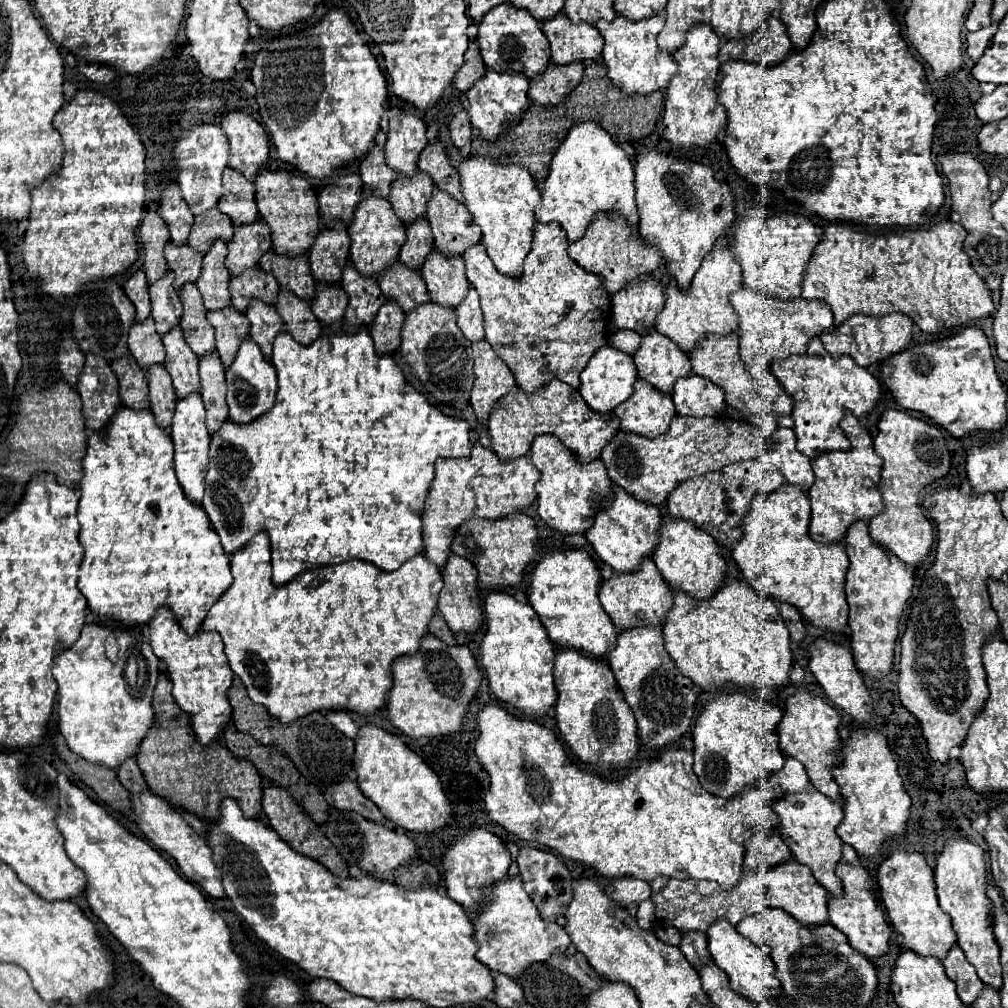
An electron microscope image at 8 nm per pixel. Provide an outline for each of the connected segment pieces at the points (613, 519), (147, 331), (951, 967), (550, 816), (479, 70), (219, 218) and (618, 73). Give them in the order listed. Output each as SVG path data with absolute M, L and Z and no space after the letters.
M613 486L613 502L609 510L595 514L595 524L587 530L587 540L593 544L597 556L609 564L615 572L637 572L645 558L651 558L655 546L659 544L661 510L641 500L635 500L623 488Z
M149 318L143 324L135 324L129 332L129 352L143 370L165 362L165 348L161 336L155 332L155 322Z
M957 944L949 952L949 956L943 960L943 966L947 976L957 984L957 996L963 1000L965 1006L971 1006L981 994L985 984L979 980L975 968L967 962L963 950L959 950Z
M485 706L477 714L479 738L475 754L491 776L491 786L485 796L485 806L497 824L521 840L537 842L541 846L557 850L585 868L593 868L603 878L631 876L645 882L653 878L681 878L687 874L695 880L713 880L721 888L735 888L743 874L745 842L753 834L765 834L779 826L779 816L771 804L785 794L805 792L809 778L799 760L787 756L785 768L771 778L747 786L747 794L731 800L715 798L703 792L695 772L693 754L687 750L661 750L659 760L643 760L639 768L627 772L615 782L607 782L597 774L579 770L565 754L563 744L549 728L543 728L531 720L519 720L501 706Z
M471 40L471 42L469 42L469 50L465 52L465 62L463 62L463 66L459 68L453 86L455 86L459 92L467 92L467 90L471 88L471 84L475 84L475 80L479 80L481 76L485 76L485 72L487 72L487 68L485 68L483 58L481 58L481 54L479 54L477 42Z
M211 210L195 218L195 224L189 236L189 246L199 254L205 254L209 252L215 240L229 242L231 238L233 238L231 220L227 220L227 216L223 216L219 210Z
M665 14L641 20L641 22L631 22L627 18L617 16L615 22L605 22L599 20L595 24L595 28L601 32L603 40L605 40L605 48L603 48L603 60L607 64L609 70L609 78L611 82L629 96L635 94L651 94L657 90L665 90L671 82L671 78L677 74L677 64L671 58L671 54L661 52L657 48L657 34L663 30L665 26Z

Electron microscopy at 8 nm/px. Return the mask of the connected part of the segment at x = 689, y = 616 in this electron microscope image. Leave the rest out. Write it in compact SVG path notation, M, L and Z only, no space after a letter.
M729 580L723 584L711 600L693 600L681 592L675 592L675 604L667 614L663 626L665 648L673 658L679 672L693 680L703 692L721 692L727 688L755 688L755 690L779 690L789 686L789 672L793 668L793 652L789 630L771 598L761 598L753 592L745 580Z

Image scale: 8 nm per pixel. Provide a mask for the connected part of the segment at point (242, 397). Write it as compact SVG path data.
M247 338L231 368L227 370L227 402L229 402L229 416L235 420L235 424L249 424L255 420L255 416L267 414L275 406L275 394L277 394L277 374L275 368L263 358L261 348Z

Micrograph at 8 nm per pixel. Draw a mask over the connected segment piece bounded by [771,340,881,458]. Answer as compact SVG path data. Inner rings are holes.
M813 340L805 356L773 362L771 372L783 386L785 394L793 398L791 418L795 420L797 450L807 458L815 458L821 452L849 450L849 440L839 428L843 412L849 410L855 418L861 418L875 408L881 396L879 382L865 368L855 368L851 360L831 360L821 340ZM843 386L845 392L841 390Z

